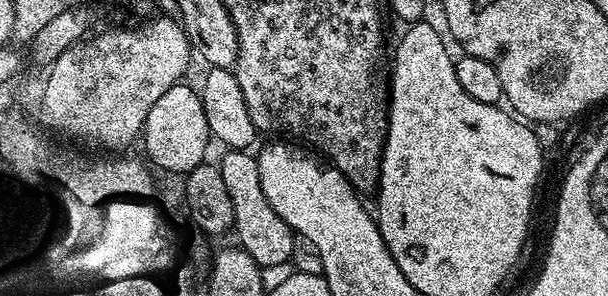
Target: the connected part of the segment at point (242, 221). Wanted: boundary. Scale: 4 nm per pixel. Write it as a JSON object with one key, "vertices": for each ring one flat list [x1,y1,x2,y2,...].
{"vertices":[[226,150,223,153,220,167,224,174,224,182,228,186,228,195,232,197,232,232,233,235,238,235,237,243,257,262,259,268,290,263,296,234,284,222,284,218,280,218,276,210,272,210,264,189,260,186,257,155,246,150]]}

